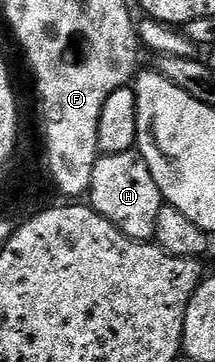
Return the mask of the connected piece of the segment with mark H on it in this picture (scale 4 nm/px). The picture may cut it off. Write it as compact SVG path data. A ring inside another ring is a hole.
M136 151L102 155L93 167L87 200L100 216L132 240L153 240L163 201L155 178L151 178L151 170Z

